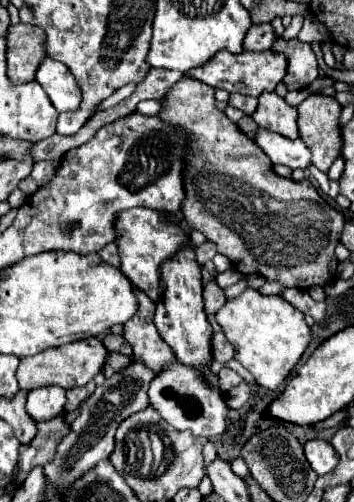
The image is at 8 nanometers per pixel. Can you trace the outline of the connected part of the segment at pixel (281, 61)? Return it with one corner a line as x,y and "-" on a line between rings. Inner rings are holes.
222,50
208,62
208,66
202,66
196,72
188,72
190,78
196,78
200,82
206,82
212,88
222,88
226,92
240,92
246,96
260,96
264,90
272,92
286,76
288,60
284,54
274,52
274,50
264,50
264,52
244,52
244,54
230,54

